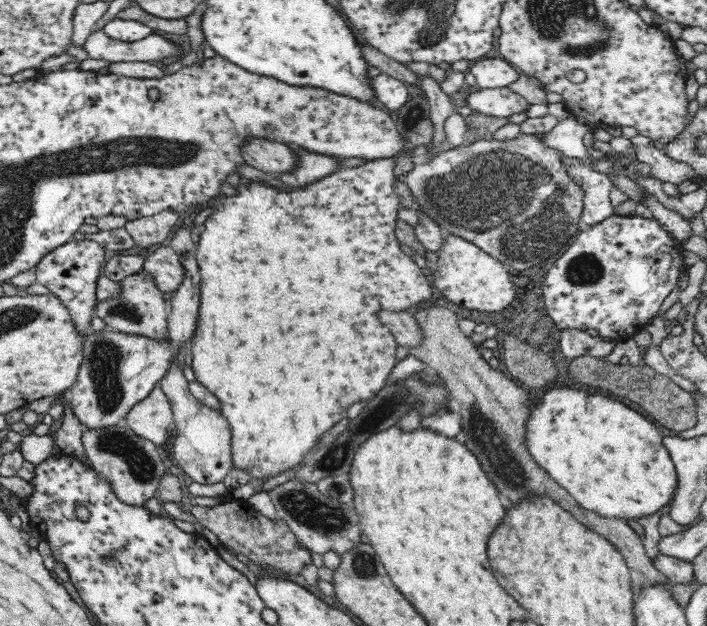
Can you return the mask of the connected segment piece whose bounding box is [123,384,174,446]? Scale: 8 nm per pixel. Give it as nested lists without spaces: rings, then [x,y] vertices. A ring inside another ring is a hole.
[[[160,385],[128,412],[124,423],[140,437],[161,446],[173,432],[174,414],[168,397]]]

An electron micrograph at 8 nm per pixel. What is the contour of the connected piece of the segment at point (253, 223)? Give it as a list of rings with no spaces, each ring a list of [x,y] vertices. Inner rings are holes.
[[[418,144],[414,148],[404,149],[401,153],[388,158],[376,158],[356,167],[340,167],[337,171],[316,180],[306,186],[284,188],[270,185],[264,181],[249,180],[247,184],[238,184],[233,195],[220,197],[209,203],[206,212],[201,216],[199,226],[201,233],[194,246],[197,258],[200,282],[200,319],[197,320],[196,336],[192,340],[192,368],[200,384],[208,387],[222,405],[221,414],[228,419],[231,426],[231,457],[233,466],[248,470],[251,478],[276,476],[292,466],[300,464],[312,451],[318,438],[330,430],[336,422],[346,417],[348,409],[356,402],[367,402],[378,392],[390,376],[392,368],[399,362],[396,350],[399,346],[391,334],[388,325],[382,324],[380,312],[407,312],[418,309],[433,295],[428,281],[428,272],[418,267],[412,257],[402,251],[401,243],[396,238],[396,221],[400,206],[400,198],[394,192],[395,166],[400,155],[410,155],[415,162],[427,158],[431,149],[429,144]]]

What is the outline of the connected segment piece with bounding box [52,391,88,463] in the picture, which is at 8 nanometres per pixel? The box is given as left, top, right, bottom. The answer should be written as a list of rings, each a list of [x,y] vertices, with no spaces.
[[[65,391],[54,394],[54,405],[64,404],[63,423],[56,431],[56,445],[60,447],[61,451],[74,454],[78,459],[84,463],[88,463],[84,447],[82,444],[82,431],[87,429],[72,411],[72,404],[69,402],[69,395]]]

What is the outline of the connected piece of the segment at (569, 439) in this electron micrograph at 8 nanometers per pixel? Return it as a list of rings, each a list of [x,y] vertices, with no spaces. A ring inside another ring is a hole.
[[[550,388],[527,421],[527,447],[532,458],[584,509],[605,517],[639,520],[662,511],[678,488],[677,470],[654,424],[624,403],[574,388]]]

